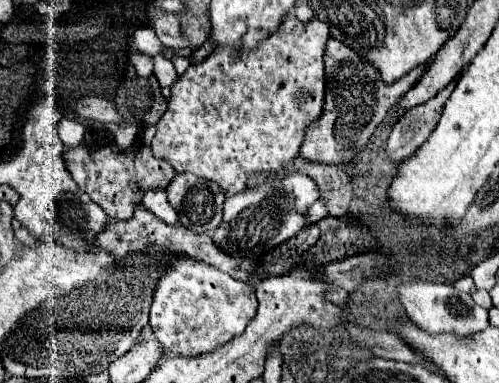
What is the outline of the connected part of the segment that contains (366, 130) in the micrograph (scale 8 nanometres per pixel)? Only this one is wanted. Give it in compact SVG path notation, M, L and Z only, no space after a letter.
M330 36L326 44L324 54L326 64L326 98L324 98L324 112L310 130L306 130L304 144L300 146L300 156L308 160L318 160L326 164L342 164L352 158L368 144L374 128L384 120L388 110L420 80L420 76L426 72L428 64L418 66L418 70L410 70L406 78L400 78L398 82L382 82L378 78L378 70L370 66L360 54L354 54L354 50L346 48L344 42L338 42L334 36Z

